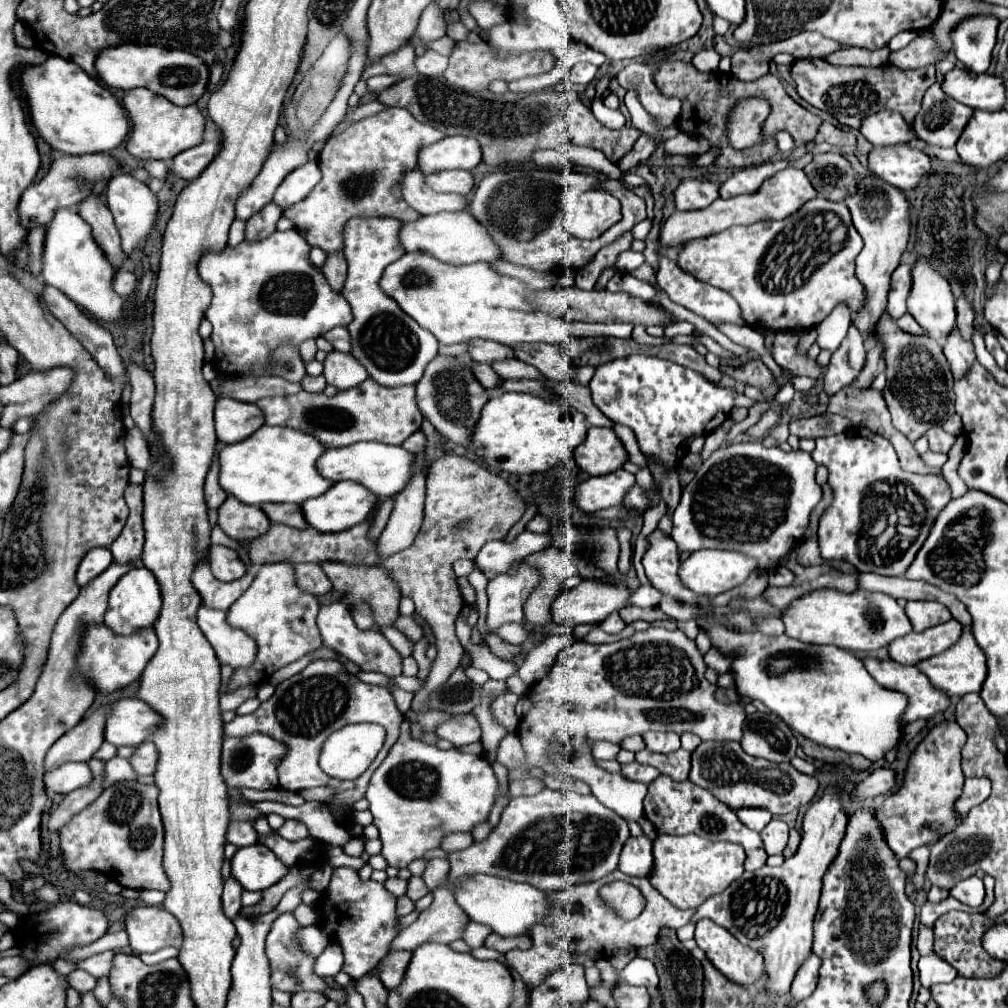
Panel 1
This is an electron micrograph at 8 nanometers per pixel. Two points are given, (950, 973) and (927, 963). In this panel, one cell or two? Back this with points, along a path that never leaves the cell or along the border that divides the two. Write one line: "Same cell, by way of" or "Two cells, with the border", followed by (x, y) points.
Same cell, by way of (939, 971)

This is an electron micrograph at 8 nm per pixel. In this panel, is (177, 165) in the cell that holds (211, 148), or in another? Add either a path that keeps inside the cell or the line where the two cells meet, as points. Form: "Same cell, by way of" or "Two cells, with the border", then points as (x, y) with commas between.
Same cell, by way of (179, 159)

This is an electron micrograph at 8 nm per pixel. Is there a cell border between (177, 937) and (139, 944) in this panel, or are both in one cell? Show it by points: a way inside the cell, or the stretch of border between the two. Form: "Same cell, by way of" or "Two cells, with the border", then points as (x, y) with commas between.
Same cell, by way of (159, 942)

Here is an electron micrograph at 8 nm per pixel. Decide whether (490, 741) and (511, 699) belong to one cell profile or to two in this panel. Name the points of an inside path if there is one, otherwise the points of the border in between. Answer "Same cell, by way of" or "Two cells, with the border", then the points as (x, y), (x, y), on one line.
Two cells, with the border (492, 698), (490, 709), (493, 718), (495, 719), (495, 722), (503, 726), (503, 728), (505, 728), (505, 730), (507, 730), (508, 733)

